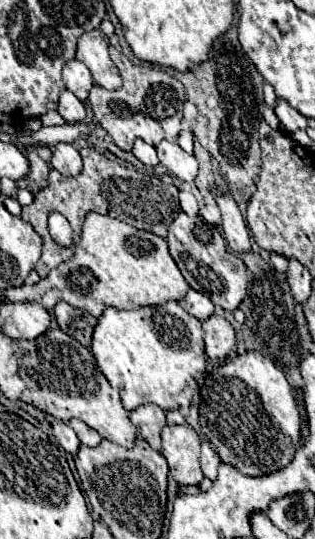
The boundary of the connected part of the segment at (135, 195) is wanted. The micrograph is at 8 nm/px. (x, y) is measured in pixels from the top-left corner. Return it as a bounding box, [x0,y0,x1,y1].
[21,147,181,279]

